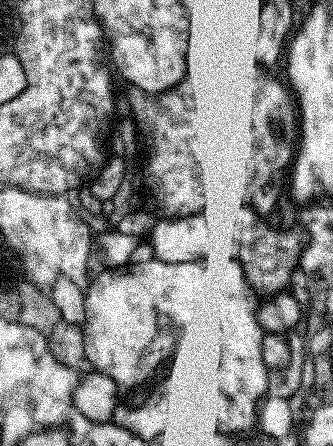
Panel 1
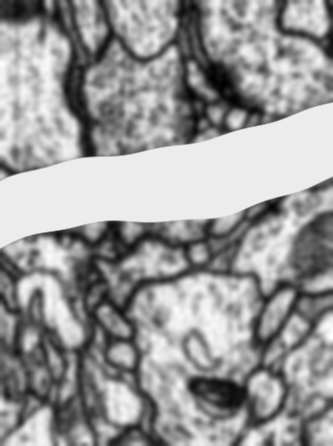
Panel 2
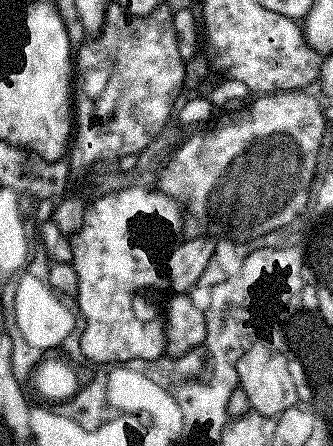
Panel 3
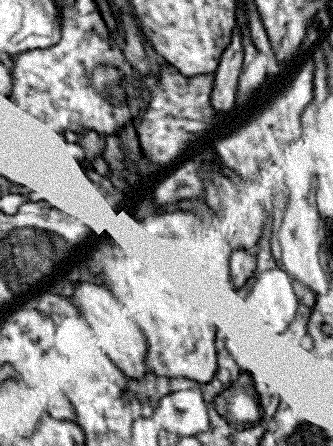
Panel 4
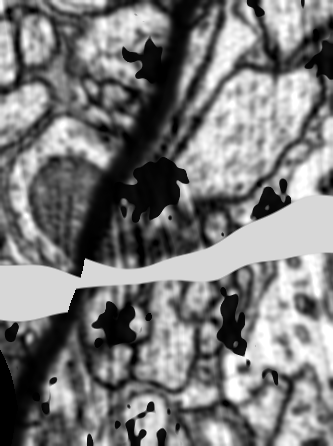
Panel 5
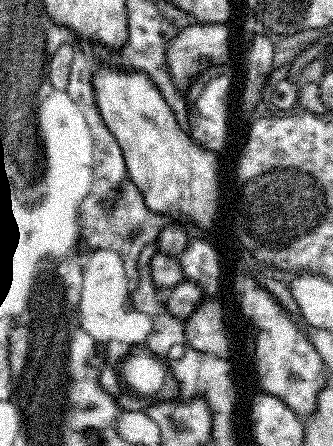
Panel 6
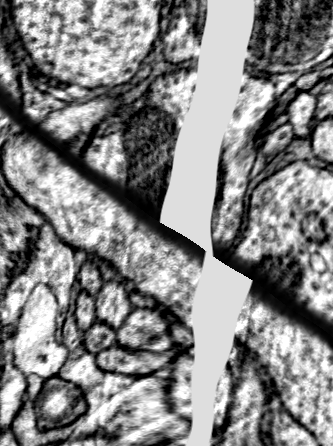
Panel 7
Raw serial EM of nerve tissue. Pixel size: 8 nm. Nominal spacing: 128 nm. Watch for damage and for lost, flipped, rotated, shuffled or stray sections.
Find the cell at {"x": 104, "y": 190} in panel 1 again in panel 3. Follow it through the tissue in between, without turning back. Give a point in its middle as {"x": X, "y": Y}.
{"x": 183, "y": 24}

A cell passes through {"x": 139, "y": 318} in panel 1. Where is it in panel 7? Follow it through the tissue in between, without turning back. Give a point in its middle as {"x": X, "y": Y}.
{"x": 113, "y": 359}

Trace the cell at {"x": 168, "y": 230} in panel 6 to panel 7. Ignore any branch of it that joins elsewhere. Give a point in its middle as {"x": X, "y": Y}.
{"x": 89, "y": 280}

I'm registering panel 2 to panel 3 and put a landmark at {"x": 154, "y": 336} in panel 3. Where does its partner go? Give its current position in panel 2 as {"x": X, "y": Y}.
{"x": 226, "y": 429}

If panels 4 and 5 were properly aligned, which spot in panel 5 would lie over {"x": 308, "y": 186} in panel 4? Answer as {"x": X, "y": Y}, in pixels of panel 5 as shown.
{"x": 290, "y": 268}

